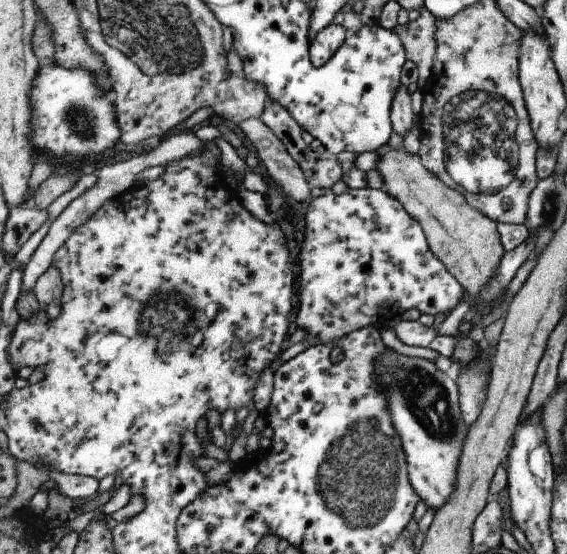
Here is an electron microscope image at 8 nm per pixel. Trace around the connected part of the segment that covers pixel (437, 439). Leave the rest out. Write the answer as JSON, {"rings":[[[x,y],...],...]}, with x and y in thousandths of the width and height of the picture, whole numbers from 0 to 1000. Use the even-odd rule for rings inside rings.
{"rings":[[[688,628],[668,648],[667,671],[672,700],[677,699],[690,715],[690,742],[700,774],[707,780],[707,794],[714,798],[728,875],[743,892],[744,903],[771,928],[792,910],[799,892],[810,883],[813,823],[820,816],[820,801],[831,780],[827,769],[818,764],[810,690],[804,690],[797,679],[790,679],[787,670],[780,671],[765,652],[721,646]]]}

